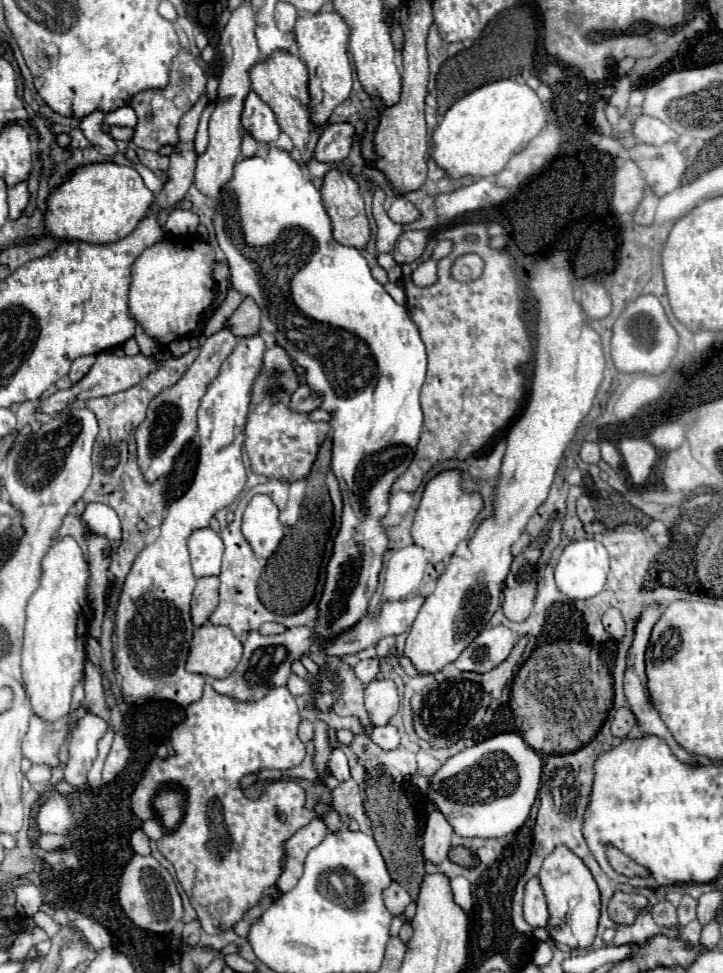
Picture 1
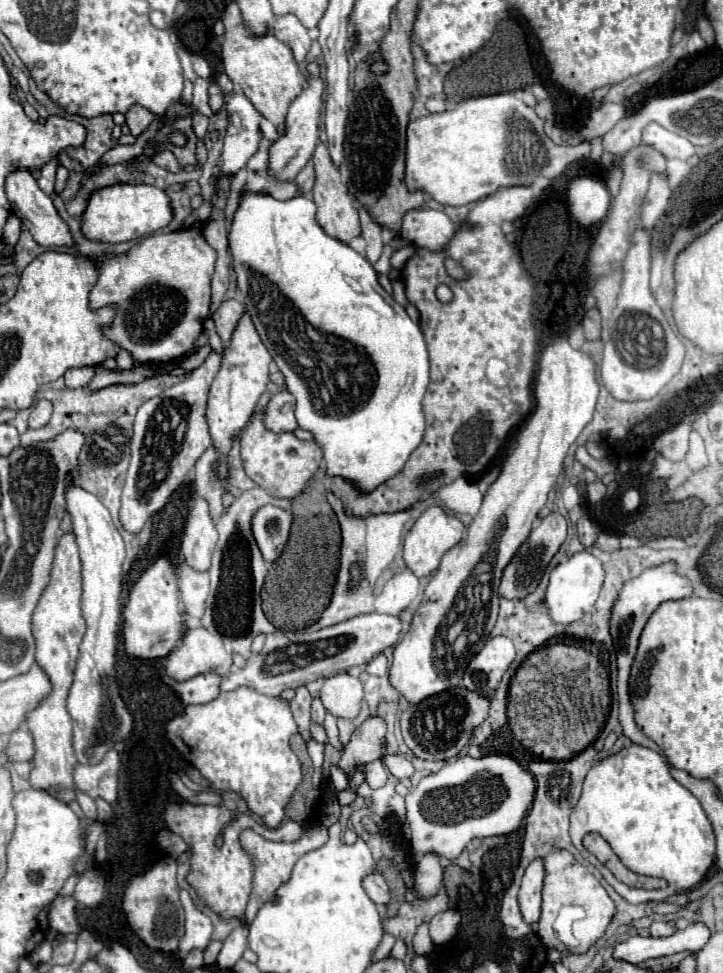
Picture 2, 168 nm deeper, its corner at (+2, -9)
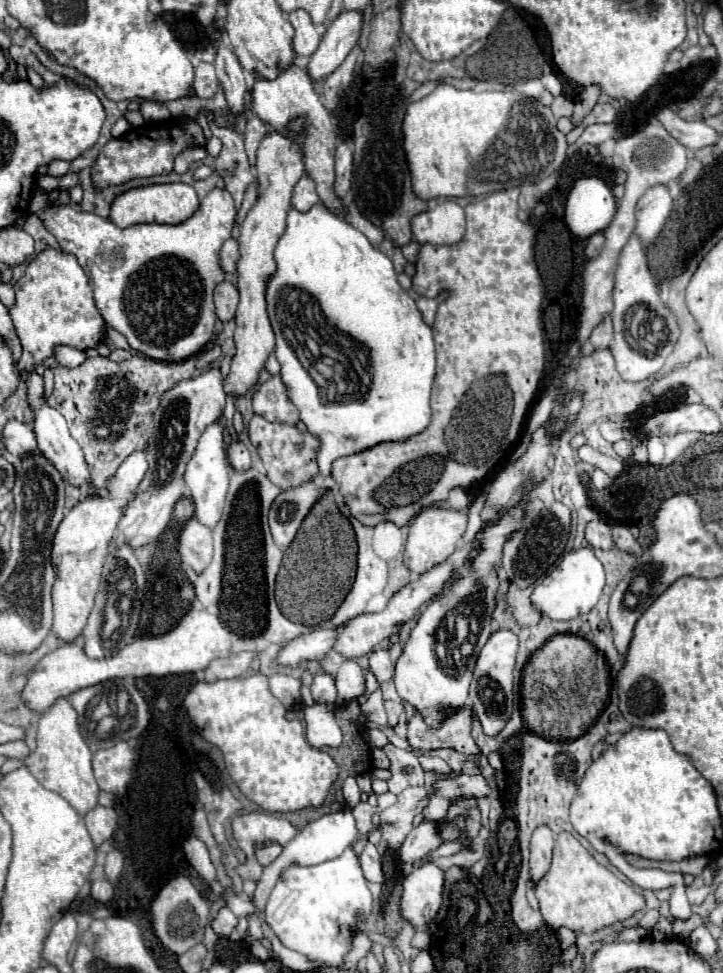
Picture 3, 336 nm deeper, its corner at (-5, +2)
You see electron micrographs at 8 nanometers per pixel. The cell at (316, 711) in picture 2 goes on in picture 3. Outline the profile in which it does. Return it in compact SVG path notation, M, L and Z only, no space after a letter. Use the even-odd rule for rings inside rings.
M320 668L314 674L314 682L310 686L312 696L320 704L334 704L336 702L336 680L332 674L326 674L324 668Z

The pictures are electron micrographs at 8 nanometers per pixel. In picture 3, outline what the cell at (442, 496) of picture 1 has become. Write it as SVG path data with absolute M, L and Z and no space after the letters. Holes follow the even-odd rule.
M424 508L410 524L408 540L406 540L406 550L404 550L404 566L410 572L424 574L430 568L442 564L454 550L462 534L466 532L466 514L458 510L446 510L446 508Z

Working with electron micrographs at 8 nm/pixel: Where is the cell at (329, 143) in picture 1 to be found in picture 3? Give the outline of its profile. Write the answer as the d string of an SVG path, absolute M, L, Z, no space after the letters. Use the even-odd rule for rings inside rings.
M304 174L296 186L294 186L294 192L292 192L292 208L296 208L298 212L306 212L310 210L312 206L316 206L320 202L318 194L316 194L316 188L314 188L314 182Z

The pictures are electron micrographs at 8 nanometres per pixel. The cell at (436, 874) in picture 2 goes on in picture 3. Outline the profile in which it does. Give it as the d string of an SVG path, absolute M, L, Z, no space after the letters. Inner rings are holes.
M430 862L404 876L400 914L408 924L414 926L416 932L426 932L430 922L434 922L442 904L442 888L444 872Z

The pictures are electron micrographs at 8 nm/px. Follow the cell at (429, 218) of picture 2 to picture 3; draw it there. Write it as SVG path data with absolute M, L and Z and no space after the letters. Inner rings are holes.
M444 200L434 210L412 220L412 234L420 244L454 244L464 234L464 210L454 200Z

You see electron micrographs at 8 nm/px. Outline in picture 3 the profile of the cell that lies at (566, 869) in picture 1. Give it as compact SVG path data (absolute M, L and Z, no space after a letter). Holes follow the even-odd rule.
M568 832L558 834L550 870L542 876L542 882L536 884L536 898L540 902L540 914L554 930L566 926L576 934L592 934L604 926L634 916L646 906L640 892L596 862L596 858Z

